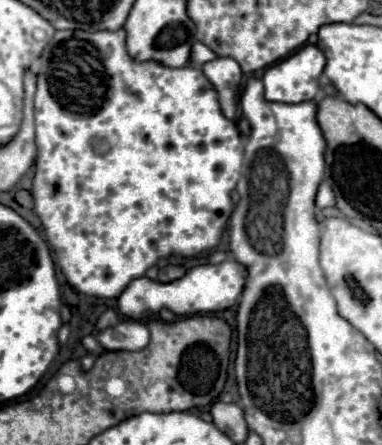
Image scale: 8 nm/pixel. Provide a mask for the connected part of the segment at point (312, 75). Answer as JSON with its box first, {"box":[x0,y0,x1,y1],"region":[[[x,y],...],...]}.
{"box":[262,44,326,104],"region":[[[306,44],[300,50],[296,50],[294,54],[290,54],[288,58],[276,62],[274,66],[270,66],[262,78],[264,82],[264,96],[270,102],[286,102],[286,104],[298,104],[298,102],[306,102],[318,96],[318,76],[322,74],[326,64],[326,58],[322,54],[322,50],[318,46]]]}

